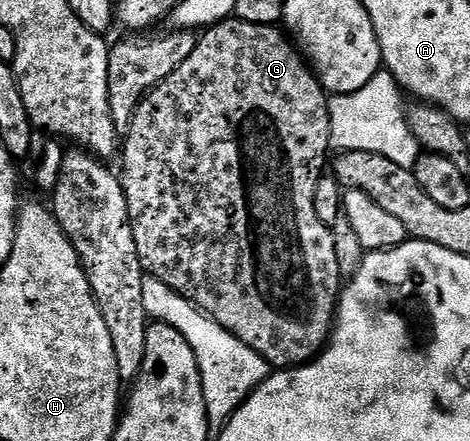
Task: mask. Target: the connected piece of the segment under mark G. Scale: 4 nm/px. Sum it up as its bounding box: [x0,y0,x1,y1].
[120,18,344,370]

